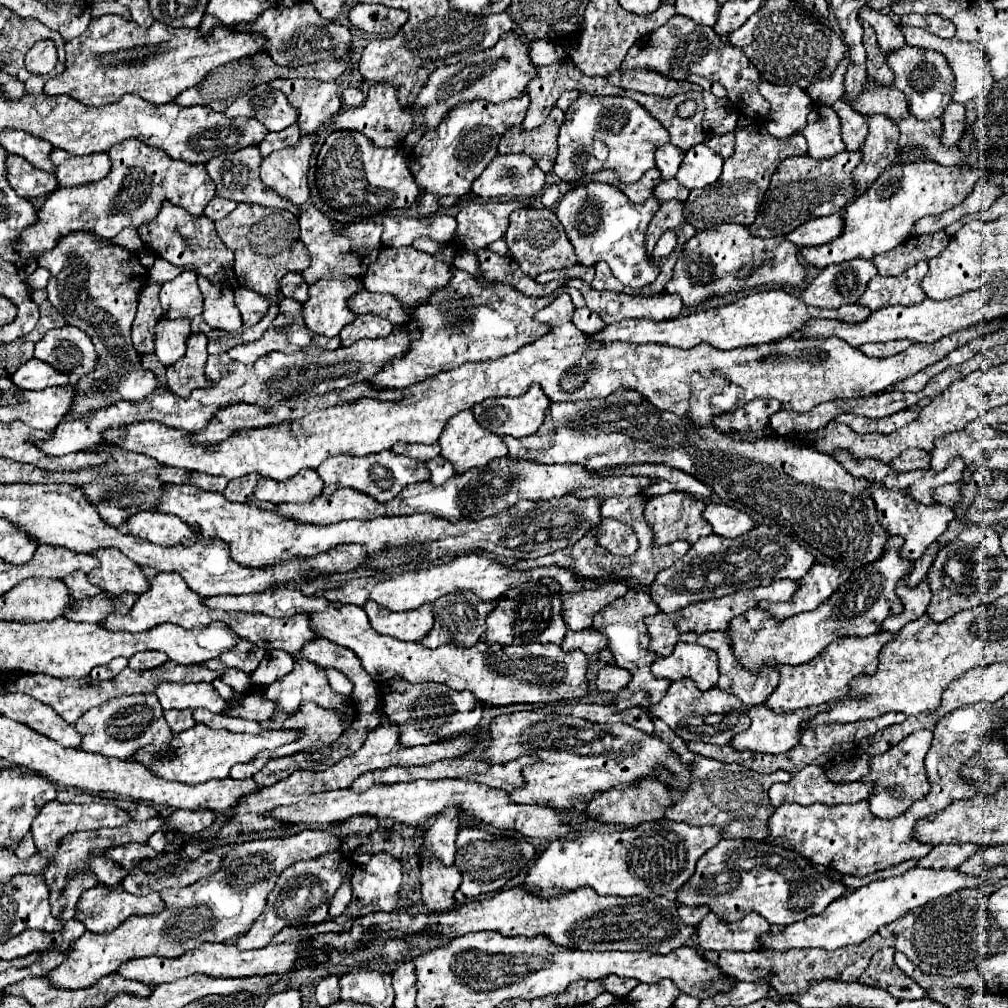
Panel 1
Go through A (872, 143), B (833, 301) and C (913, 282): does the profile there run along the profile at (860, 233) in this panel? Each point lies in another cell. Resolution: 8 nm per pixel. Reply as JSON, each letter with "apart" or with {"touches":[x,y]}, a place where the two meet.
{"A":{"touches":[877,177]},"B":{"touches":[845,261]},"C":"apart"}

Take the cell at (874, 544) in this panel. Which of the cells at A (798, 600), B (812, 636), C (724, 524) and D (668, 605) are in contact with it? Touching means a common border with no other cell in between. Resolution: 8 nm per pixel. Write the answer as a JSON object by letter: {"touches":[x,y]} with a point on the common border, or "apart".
{"A":{"touches":[833,566]},"B":{"touches":[875,559]},"C":{"touches":[734,507]},"D":{"touches":[793,540]}}

